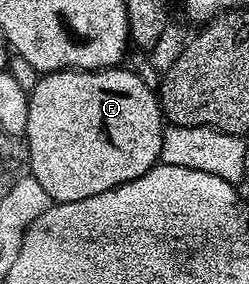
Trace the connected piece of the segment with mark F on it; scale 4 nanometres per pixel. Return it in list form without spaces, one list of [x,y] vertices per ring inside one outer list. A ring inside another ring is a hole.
[[[117,66],[104,71],[52,71],[40,77],[27,100],[29,125],[25,140],[30,155],[29,171],[55,203],[97,197],[97,193],[141,177],[160,162],[163,109],[158,94],[130,69]]]

